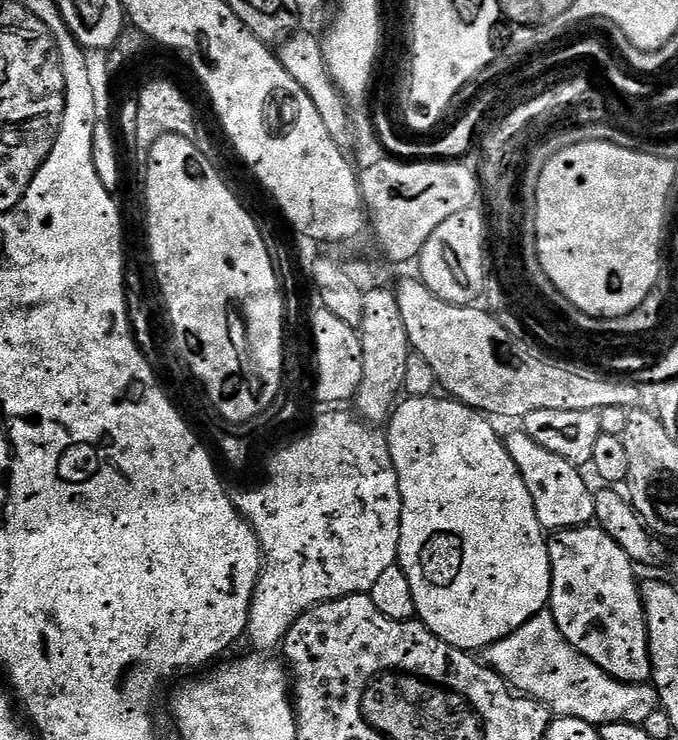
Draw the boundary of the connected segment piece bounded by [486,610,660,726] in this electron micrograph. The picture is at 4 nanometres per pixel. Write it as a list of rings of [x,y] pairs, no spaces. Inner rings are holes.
[[[551,611],[540,612],[530,622],[523,624],[518,630],[514,630],[506,638],[494,642],[491,648],[487,649],[486,660],[493,672],[496,672],[502,679],[517,693],[530,696],[540,704],[548,707],[548,711],[557,717],[578,718],[587,724],[640,724],[647,721],[650,710],[660,708],[660,695],[656,692],[651,683],[647,684],[623,684],[621,680],[615,680],[606,670],[602,670],[590,658],[586,658],[558,630],[558,622],[554,622]]]

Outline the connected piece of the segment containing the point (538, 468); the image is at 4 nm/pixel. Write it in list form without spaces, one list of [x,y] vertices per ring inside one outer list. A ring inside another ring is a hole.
[[[523,430],[507,433],[506,443],[510,450],[510,458],[518,466],[522,474],[522,482],[526,482],[526,490],[530,490],[530,498],[534,498],[534,510],[538,514],[538,522],[545,530],[561,528],[582,528],[591,525],[596,518],[593,489],[588,489],[579,467],[566,458],[558,458],[558,454],[550,454],[530,438]]]

